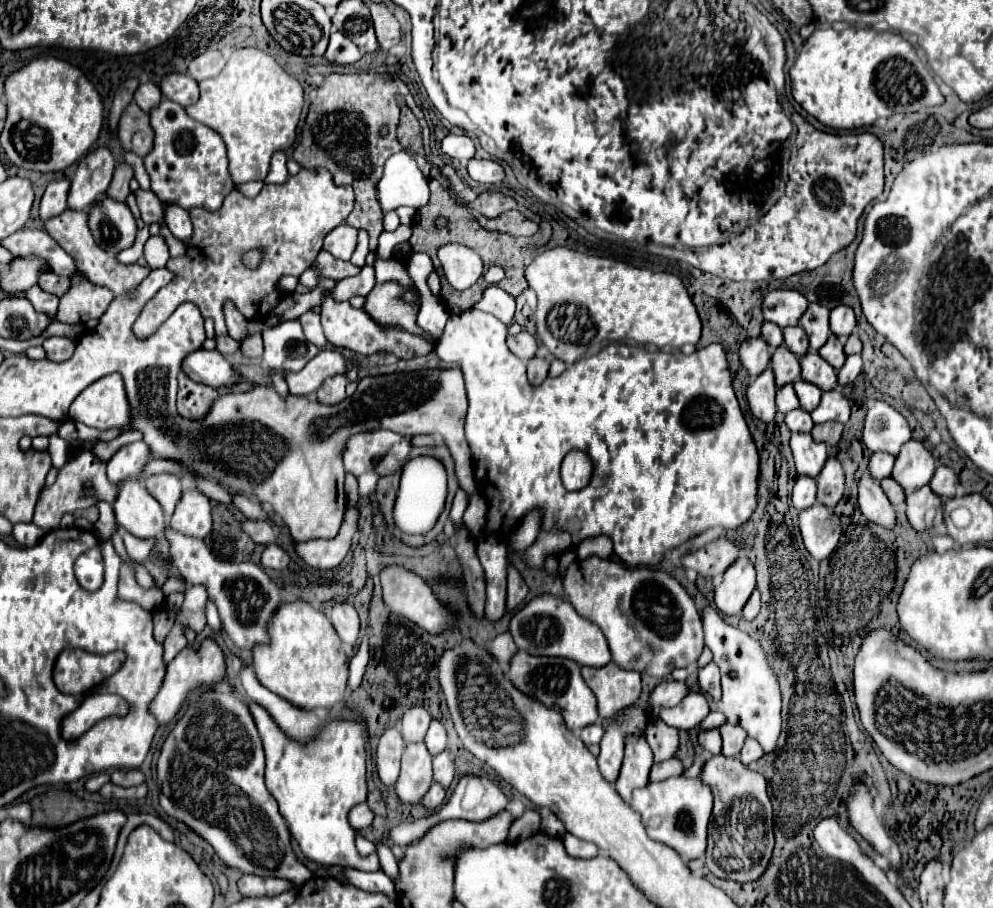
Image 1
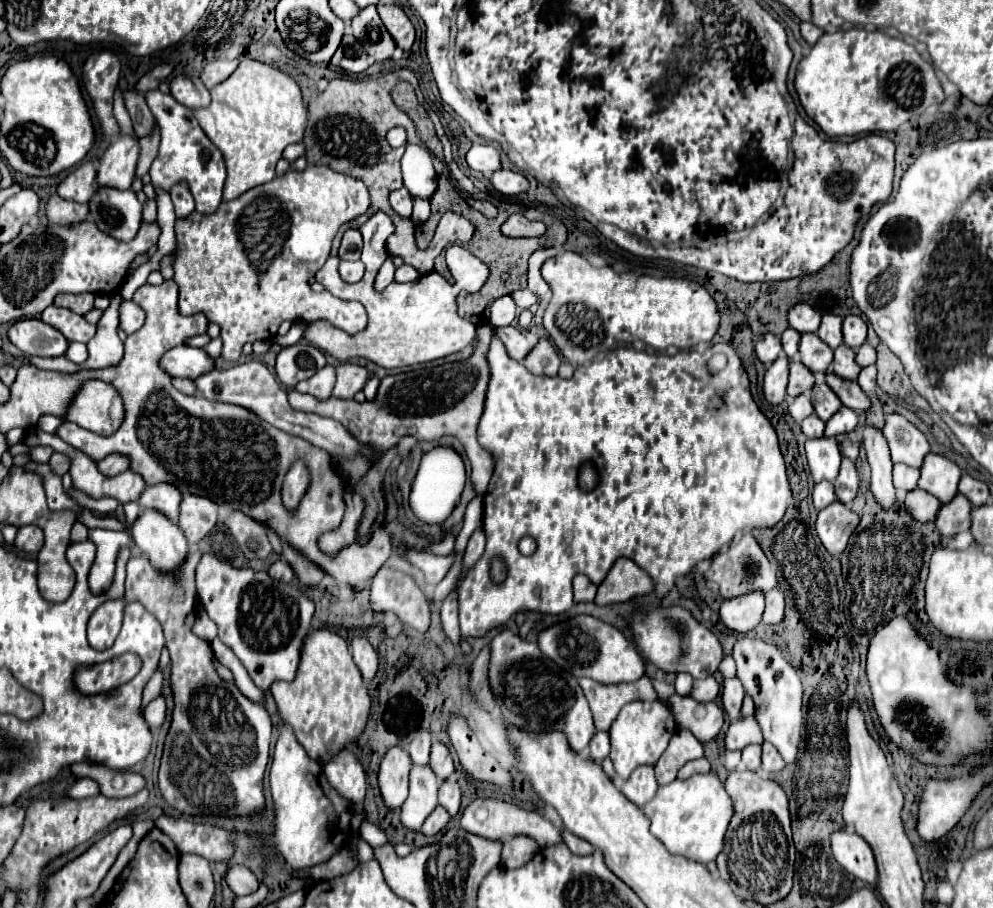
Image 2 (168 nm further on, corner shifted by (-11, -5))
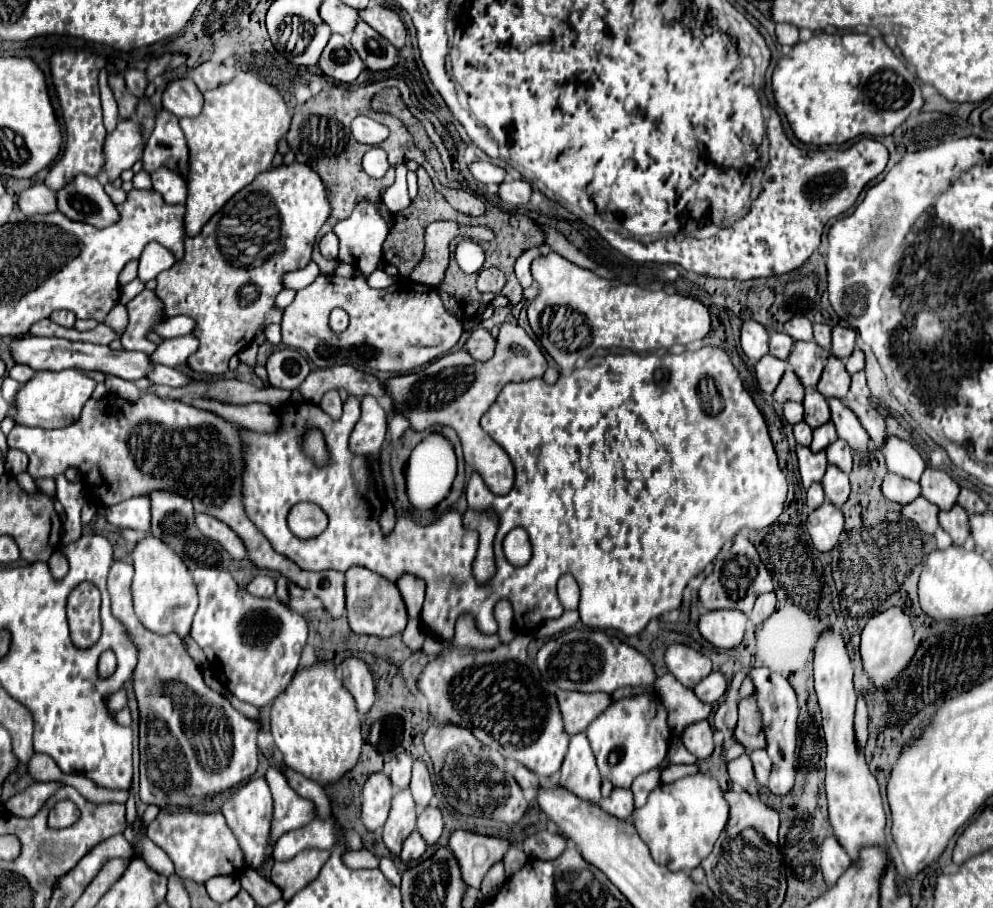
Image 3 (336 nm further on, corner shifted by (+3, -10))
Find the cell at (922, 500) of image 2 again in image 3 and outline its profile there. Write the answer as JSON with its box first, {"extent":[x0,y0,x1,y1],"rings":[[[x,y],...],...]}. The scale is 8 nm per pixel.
{"extent":[901,497,939,535],"rings":[[[917,497],[913,503],[903,505],[903,507],[901,507],[901,513],[903,513],[903,517],[907,517],[909,521],[917,523],[917,527],[919,527],[921,531],[925,531],[927,535],[933,535],[935,529],[939,527],[939,523],[937,523],[937,513],[939,513],[937,505],[929,503],[929,501],[923,499],[923,497]]]}

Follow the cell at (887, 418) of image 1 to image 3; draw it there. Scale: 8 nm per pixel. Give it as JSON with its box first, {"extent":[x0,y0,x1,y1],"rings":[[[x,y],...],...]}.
{"extent":[881,435,927,481],"rings":[[[895,435],[885,437],[885,443],[881,445],[881,455],[885,457],[885,465],[889,473],[897,473],[913,481],[919,481],[923,469],[927,467],[919,451],[911,443]]]}

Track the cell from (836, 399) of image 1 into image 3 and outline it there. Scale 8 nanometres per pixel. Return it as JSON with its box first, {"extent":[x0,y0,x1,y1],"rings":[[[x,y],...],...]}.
{"extent":[811,421,837,453],"rings":[[[829,421],[829,423],[813,429],[811,451],[815,451],[815,453],[817,453],[817,451],[823,451],[823,449],[825,449],[829,443],[833,443],[833,441],[837,441],[837,431],[835,431],[835,427],[833,427],[833,421]]]}

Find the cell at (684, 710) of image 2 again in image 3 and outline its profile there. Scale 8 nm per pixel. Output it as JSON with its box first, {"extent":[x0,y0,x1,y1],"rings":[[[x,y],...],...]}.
{"extent":[683,719,713,759],"rings":[[[703,719],[687,725],[683,729],[683,743],[697,759],[709,757],[713,753],[713,731],[709,721]]]}

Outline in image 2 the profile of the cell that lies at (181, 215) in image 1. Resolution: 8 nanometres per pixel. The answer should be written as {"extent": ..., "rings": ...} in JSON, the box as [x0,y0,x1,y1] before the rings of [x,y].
{"extent":[171,182,195,218],"rings":[[[177,182],[173,188],[171,188],[171,200],[175,204],[175,214],[177,218],[183,218],[187,214],[191,214],[195,210],[195,204],[193,204],[193,196],[191,196],[191,190],[187,186],[187,182]]]}

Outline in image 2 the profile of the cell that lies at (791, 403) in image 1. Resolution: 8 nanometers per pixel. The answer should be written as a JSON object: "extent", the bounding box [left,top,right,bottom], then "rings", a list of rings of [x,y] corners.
{"extent":[789,394,815,422],"rings":[[[801,394],[801,396],[793,398],[793,400],[789,400],[789,412],[795,418],[795,422],[801,422],[807,416],[811,416],[815,410],[813,410],[813,404],[809,400],[809,394]]]}

